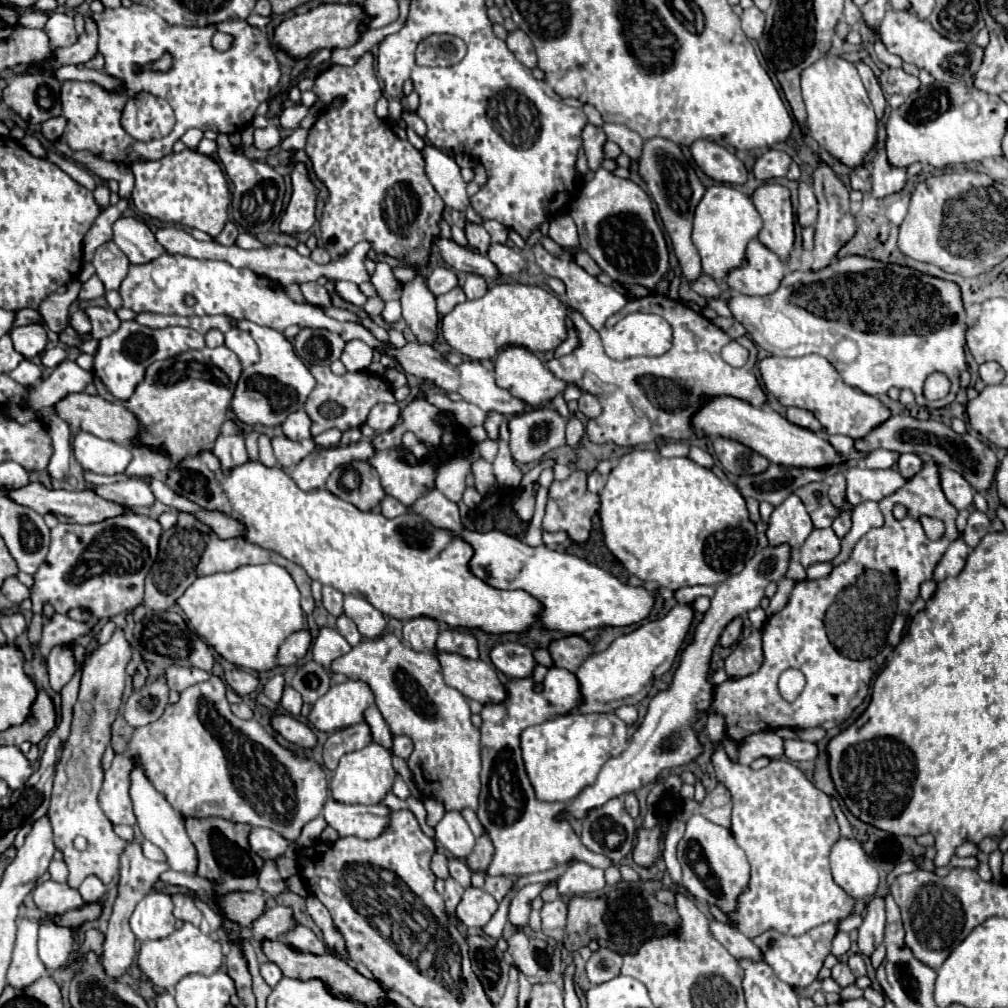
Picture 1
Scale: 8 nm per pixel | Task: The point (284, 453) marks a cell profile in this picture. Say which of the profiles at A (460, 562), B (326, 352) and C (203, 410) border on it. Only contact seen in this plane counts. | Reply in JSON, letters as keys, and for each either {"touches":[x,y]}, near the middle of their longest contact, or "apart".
{"A":{"touches":[282,467]},"B":"apart","C":"apart"}

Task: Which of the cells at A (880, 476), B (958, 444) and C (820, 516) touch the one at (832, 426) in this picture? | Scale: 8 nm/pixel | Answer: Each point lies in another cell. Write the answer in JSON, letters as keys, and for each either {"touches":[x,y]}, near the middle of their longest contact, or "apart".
{"A":"apart","B":{"touches":[874,428]},"C":"apart"}

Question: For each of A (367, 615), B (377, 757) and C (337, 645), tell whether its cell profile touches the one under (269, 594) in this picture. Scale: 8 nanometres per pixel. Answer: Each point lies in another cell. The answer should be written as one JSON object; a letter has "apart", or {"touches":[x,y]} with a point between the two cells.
{"A":"apart","B":"apart","C":"apart"}

